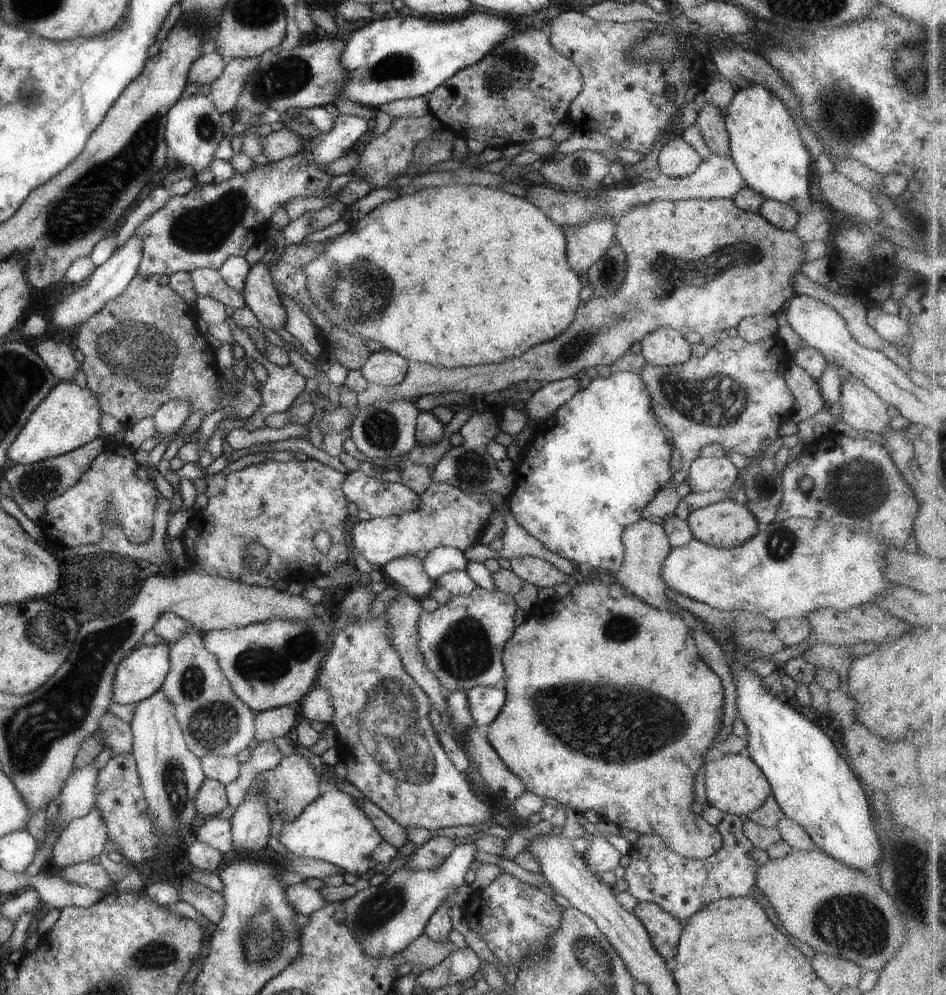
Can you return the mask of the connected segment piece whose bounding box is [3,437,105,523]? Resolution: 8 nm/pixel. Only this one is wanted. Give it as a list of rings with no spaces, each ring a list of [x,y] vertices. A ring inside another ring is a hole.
[[[97,437],[58,457],[47,457],[33,464],[9,465],[3,478],[11,488],[11,498],[25,516],[37,523],[42,517],[45,504],[59,494],[63,494],[63,491],[67,490],[89,468],[93,458],[103,451],[104,443],[104,440]]]

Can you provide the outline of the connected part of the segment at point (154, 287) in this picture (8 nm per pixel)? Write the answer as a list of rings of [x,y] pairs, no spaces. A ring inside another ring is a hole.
[[[135,274],[123,292],[107,300],[93,316],[81,320],[75,346],[83,354],[80,369],[85,373],[86,387],[95,394],[101,412],[115,418],[125,429],[142,418],[152,417],[157,408],[169,400],[185,400],[191,404],[191,412],[197,410],[203,417],[218,408],[229,408],[235,418],[248,419],[262,403],[260,390],[246,380],[233,382],[229,392],[219,386],[221,376],[215,364],[214,349],[195,328],[196,315],[190,306],[171,290],[168,282],[168,275],[141,278]]]

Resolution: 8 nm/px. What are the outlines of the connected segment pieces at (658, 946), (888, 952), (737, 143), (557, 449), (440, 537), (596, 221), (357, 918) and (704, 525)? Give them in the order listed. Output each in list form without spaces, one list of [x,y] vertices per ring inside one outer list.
[[[638,901],[632,908],[632,913],[647,930],[649,940],[655,952],[663,960],[669,960],[676,955],[676,944],[681,932],[681,922],[667,914],[660,906],[649,901]]]
[[[817,848],[811,851],[791,849],[782,858],[767,859],[755,872],[753,887],[756,888],[755,882],[763,890],[762,896],[775,908],[777,920],[783,930],[811,946],[816,953],[831,954],[854,962],[867,971],[880,971],[905,944],[905,918],[899,916],[893,900],[883,892],[877,876],[855,872],[853,868],[831,860],[831,856],[823,854]]]
[[[759,84],[735,90],[732,100],[723,109],[723,120],[729,135],[729,156],[735,163],[737,172],[745,180],[746,186],[757,192],[763,200],[774,200],[781,202],[781,204],[787,204],[797,215],[799,212],[805,212],[810,205],[807,194],[809,180],[807,174],[809,174],[811,154],[807,154],[805,146],[801,144],[803,142],[801,129],[779,98]]]
[[[621,371],[606,377],[598,376],[595,379],[591,379],[587,388],[578,390],[563,406],[555,409],[555,412],[552,412],[551,416],[548,416],[547,420],[544,420],[534,430],[532,439],[521,450],[521,456],[516,463],[516,470],[513,472],[513,477],[504,487],[507,507],[513,520],[524,531],[527,531],[533,536],[535,540],[539,540],[549,552],[559,554],[561,558],[569,559],[575,566],[578,564],[587,564],[589,568],[602,569],[610,574],[617,572],[621,563],[623,563],[623,544],[621,544],[621,532],[623,532],[623,528],[642,518],[640,514],[643,507],[669,481],[669,478],[673,474],[671,464],[669,464],[672,444],[668,441],[666,435],[665,430],[660,426],[654,412],[651,410],[649,392],[647,392],[647,388],[645,388],[640,374]]]
[[[431,481],[425,492],[418,494],[419,508],[405,514],[372,517],[357,521],[351,528],[352,546],[372,565],[379,569],[385,562],[405,554],[422,558],[437,546],[449,546],[464,551],[477,543],[483,521],[491,514],[491,503],[484,494],[461,492],[446,482]]]
[[[599,216],[581,226],[562,227],[566,240],[567,266],[575,274],[585,272],[617,241],[615,226],[616,222],[609,216]]]
[[[474,842],[454,846],[449,856],[435,870],[407,870],[400,867],[379,886],[369,885],[353,896],[341,901],[345,910],[345,924],[351,936],[361,944],[361,950],[369,958],[391,958],[401,952],[411,940],[423,933],[424,926],[435,908],[449,898],[449,894],[461,886],[465,872],[478,850]]]
[[[729,499],[693,510],[686,521],[693,539],[723,549],[739,546],[760,527],[745,506]]]

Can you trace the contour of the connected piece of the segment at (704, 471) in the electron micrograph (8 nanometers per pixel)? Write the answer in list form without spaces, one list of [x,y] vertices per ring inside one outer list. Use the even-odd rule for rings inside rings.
[[[726,454],[719,458],[697,457],[690,464],[685,482],[691,486],[691,492],[726,492],[737,480],[737,474]]]

